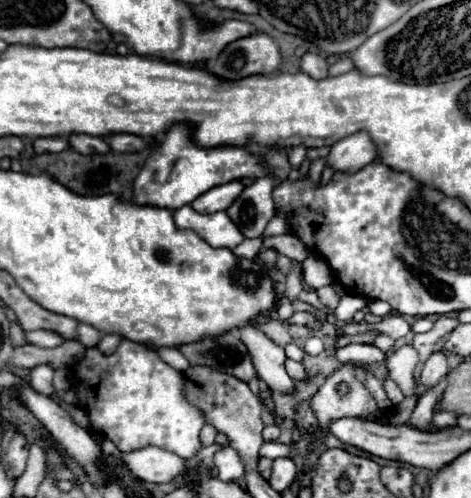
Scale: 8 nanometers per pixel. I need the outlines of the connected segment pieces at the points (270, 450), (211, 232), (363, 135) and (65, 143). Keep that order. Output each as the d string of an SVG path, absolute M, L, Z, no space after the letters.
M265 442L265 444L261 446L261 456L265 456L265 458L271 458L271 460L275 460L275 458L281 458L281 456L289 456L289 454L291 454L291 446L293 446L293 444Z
M183 206L173 212L173 218L179 230L193 230L213 248L235 248L245 240L227 212L199 214L191 206Z
M357 132L353 136L347 136L339 142L335 142L327 156L327 166L331 166L335 172L355 174L363 170L367 164L371 164L377 158L377 150L367 136L367 132Z
M57 136L57 138L37 138L33 142L35 152L63 152L69 146L69 140L65 136Z

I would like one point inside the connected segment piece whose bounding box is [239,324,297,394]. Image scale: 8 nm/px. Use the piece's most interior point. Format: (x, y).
(269, 359)

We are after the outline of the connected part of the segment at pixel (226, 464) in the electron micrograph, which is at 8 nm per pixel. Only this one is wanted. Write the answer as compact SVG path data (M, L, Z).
M229 446L225 448L219 448L219 452L215 454L215 462L213 462L215 470L217 470L217 476L225 482L233 482L233 480L239 480L245 470L243 470L243 464L237 456L237 452Z

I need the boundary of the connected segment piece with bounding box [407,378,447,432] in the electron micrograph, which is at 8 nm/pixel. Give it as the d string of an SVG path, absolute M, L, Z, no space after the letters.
M443 378L441 384L437 384L437 390L421 396L421 402L419 402L417 408L413 410L413 418L407 422L407 426L413 426L413 428L423 430L423 432L435 432L435 430L439 430L439 428L433 424L433 406L435 406L435 400L437 400L437 398L441 396L441 392L445 390L445 386L447 386L447 382L445 382L445 378Z

